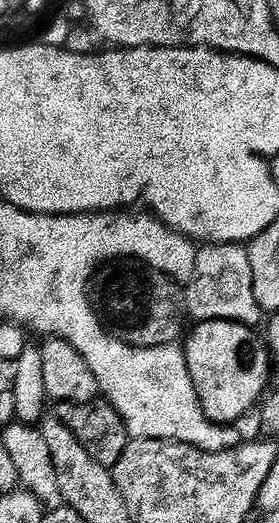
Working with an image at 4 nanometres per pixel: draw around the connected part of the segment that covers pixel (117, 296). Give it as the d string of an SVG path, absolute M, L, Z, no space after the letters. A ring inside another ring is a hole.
M108 262L91 277L91 307L110 335L133 348L174 344L184 335L185 292L162 272L138 262Z

